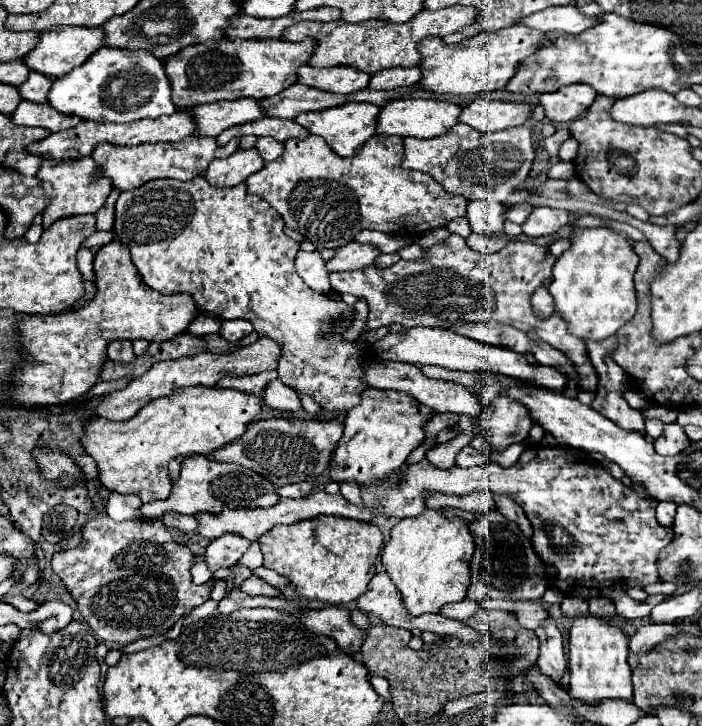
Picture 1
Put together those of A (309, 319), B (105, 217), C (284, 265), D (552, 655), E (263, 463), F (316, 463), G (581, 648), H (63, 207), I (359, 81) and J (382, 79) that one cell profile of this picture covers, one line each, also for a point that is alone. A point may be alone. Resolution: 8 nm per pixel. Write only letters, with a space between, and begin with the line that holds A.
A C
B
D
E F
G
H
I
J

